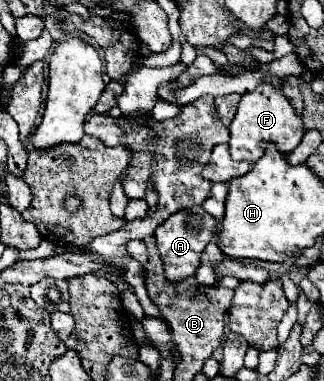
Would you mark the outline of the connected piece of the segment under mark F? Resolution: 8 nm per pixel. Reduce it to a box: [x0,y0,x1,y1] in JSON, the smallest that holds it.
[229,83,305,163]

